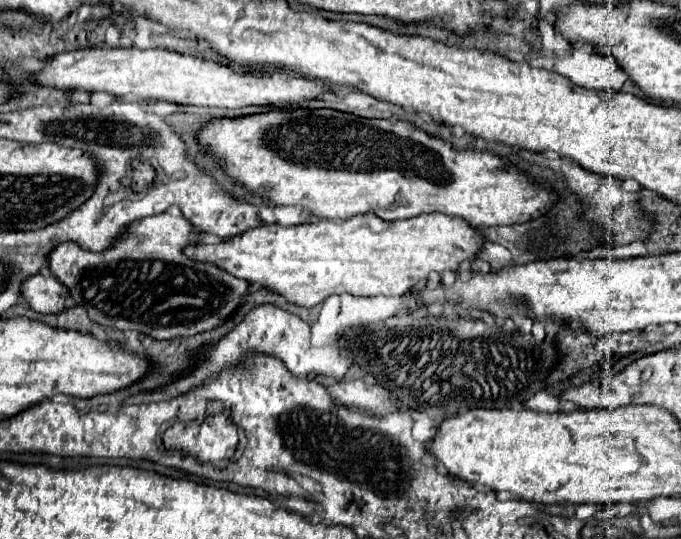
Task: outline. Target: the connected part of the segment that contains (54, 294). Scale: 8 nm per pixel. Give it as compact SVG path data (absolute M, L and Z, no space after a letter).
M35 274L23 280L21 296L35 312L57 314L65 310L65 298L69 296L69 292L55 276Z

